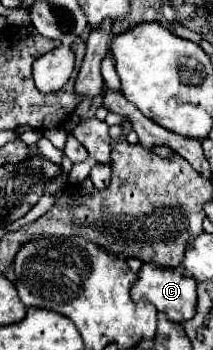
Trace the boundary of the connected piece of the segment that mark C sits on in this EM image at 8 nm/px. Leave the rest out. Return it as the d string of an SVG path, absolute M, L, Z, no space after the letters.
M144 264L138 282L132 288L134 300L148 300L156 306L158 312L164 312L170 322L186 322L196 312L196 280L192 276L186 276L182 268L160 268L156 264Z

